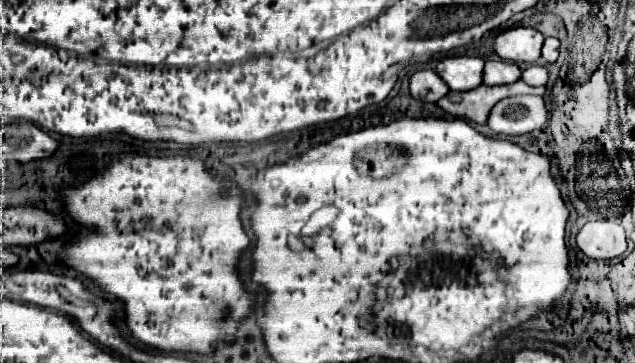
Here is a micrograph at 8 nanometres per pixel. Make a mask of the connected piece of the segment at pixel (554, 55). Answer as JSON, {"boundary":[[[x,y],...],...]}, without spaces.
{"boundary":[[[546,37],[542,45],[542,61],[544,63],[554,63],[558,59],[558,45],[560,41],[554,37]]]}

